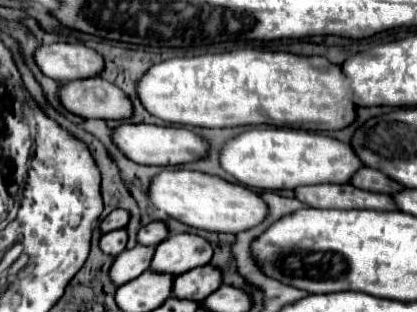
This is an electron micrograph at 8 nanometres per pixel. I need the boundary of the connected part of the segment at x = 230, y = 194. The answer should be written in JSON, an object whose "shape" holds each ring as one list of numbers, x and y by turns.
{"shape":[[160,171,150,181,148,199,152,207,184,225,218,233,238,233,258,225,266,217,266,205,258,193,198,171]]}

